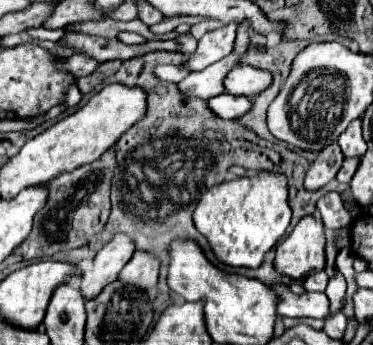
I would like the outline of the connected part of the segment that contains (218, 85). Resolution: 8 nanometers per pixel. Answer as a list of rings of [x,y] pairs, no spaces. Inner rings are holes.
[[[238,29],[238,37],[236,37],[236,45],[234,51],[230,55],[226,55],[224,59],[216,61],[214,65],[208,65],[204,71],[194,71],[190,73],[184,81],[178,83],[178,87],[182,89],[184,95],[188,97],[216,97],[218,93],[224,93],[224,79],[226,75],[238,67],[238,59],[242,55],[246,55],[250,47],[250,35],[248,29]]]

